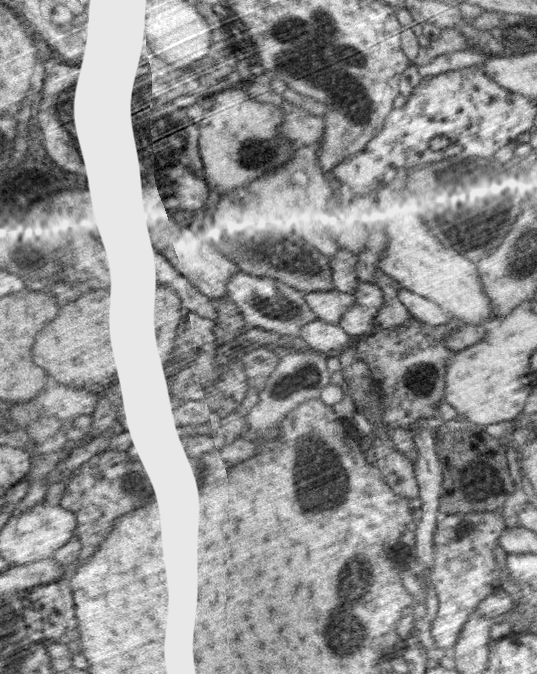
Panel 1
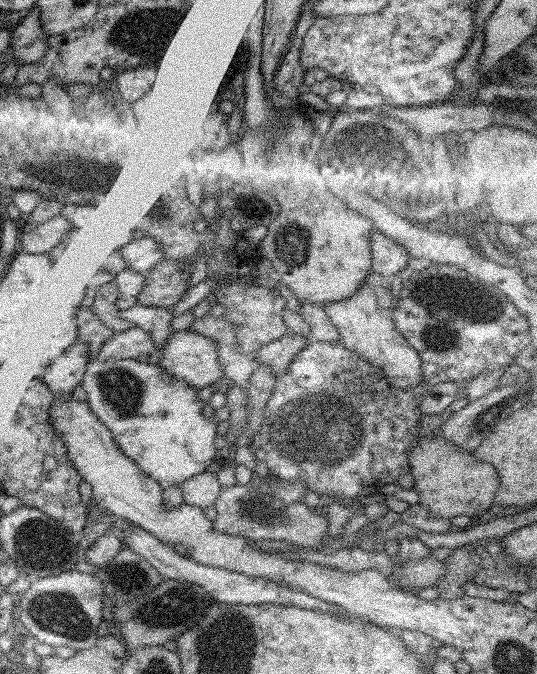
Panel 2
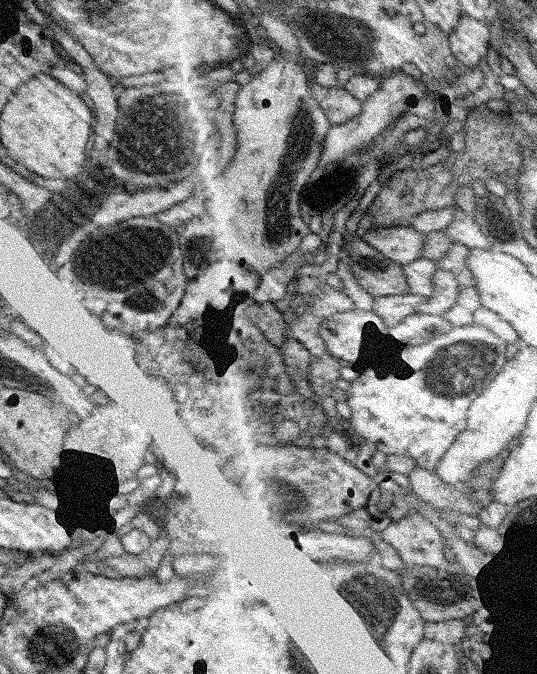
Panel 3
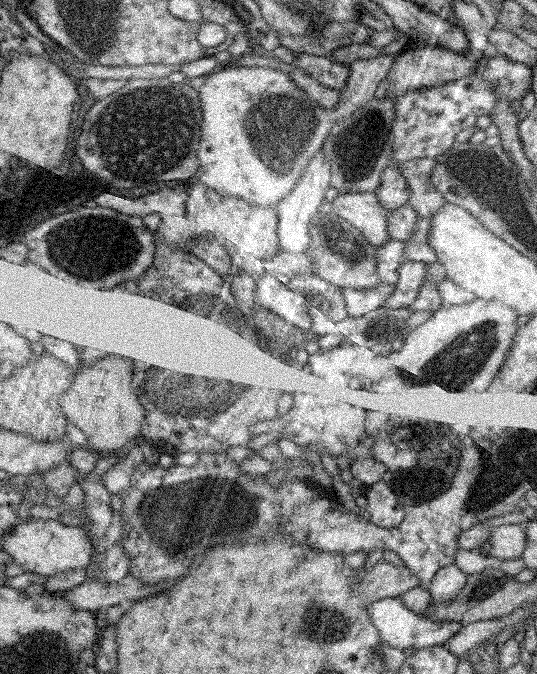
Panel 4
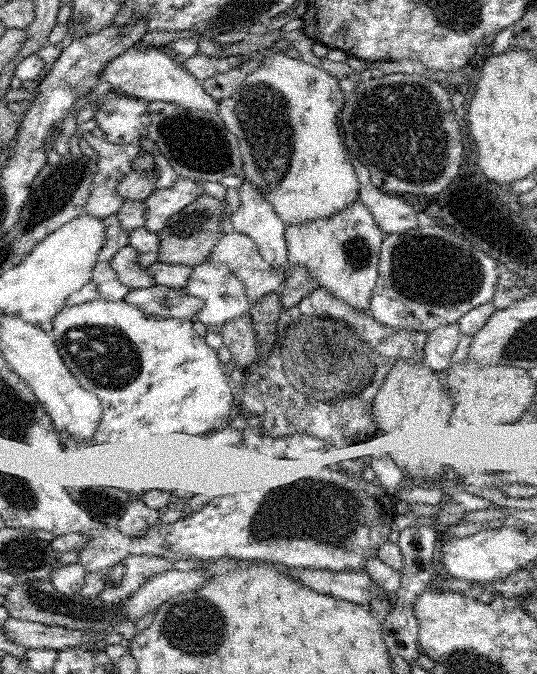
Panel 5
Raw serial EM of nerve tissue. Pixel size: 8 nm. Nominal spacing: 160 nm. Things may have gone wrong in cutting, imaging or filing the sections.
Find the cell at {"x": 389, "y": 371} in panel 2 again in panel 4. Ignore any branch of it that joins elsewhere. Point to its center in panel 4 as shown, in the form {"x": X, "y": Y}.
{"x": 214, "y": 223}

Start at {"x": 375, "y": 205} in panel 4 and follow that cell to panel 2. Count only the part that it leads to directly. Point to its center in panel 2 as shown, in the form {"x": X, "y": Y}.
{"x": 143, "y": 255}

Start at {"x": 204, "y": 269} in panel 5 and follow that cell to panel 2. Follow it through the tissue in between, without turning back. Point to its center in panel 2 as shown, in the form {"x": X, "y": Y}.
{"x": 188, "y": 356}

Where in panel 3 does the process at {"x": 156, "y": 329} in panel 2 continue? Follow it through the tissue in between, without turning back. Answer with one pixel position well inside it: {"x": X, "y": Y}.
{"x": 392, "y": 308}

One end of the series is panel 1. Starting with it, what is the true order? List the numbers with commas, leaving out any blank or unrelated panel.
1, 4, 5, 3, 2

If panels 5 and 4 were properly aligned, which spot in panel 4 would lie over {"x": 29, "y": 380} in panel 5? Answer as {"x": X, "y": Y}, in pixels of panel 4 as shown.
{"x": 523, "y": 388}

